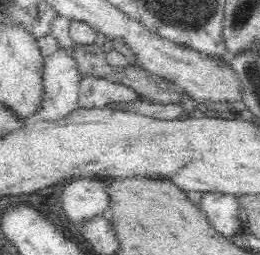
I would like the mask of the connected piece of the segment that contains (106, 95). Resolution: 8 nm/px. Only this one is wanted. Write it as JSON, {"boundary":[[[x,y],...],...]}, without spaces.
{"boundary":[[[81,76],[78,106],[82,108],[104,108],[109,102],[129,102],[140,97],[126,84],[111,82],[98,76]]]}

